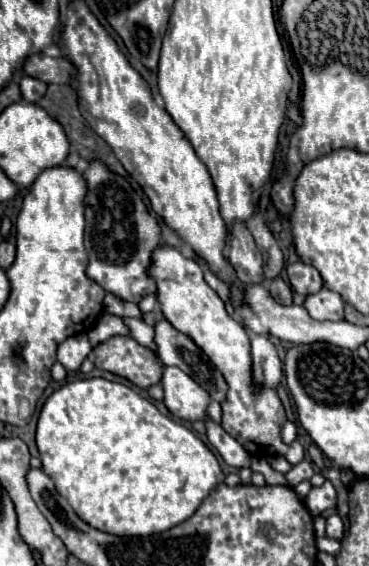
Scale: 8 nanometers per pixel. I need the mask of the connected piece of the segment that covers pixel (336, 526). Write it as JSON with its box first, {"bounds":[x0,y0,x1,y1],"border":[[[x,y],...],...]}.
{"bounds":[327,514,343,540],"border":[[[337,514],[327,518],[327,536],[333,540],[341,540],[343,538],[343,522]]]}

